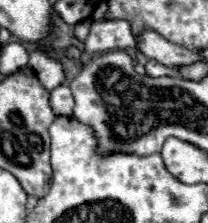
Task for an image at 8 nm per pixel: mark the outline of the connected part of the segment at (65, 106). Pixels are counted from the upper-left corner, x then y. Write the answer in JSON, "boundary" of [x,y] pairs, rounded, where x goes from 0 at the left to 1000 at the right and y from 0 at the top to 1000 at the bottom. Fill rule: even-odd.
{"boundary":[[[288,381],[240,417],[240,480],[269,516],[337,516],[356,480],[356,444],[327,381]]]}

